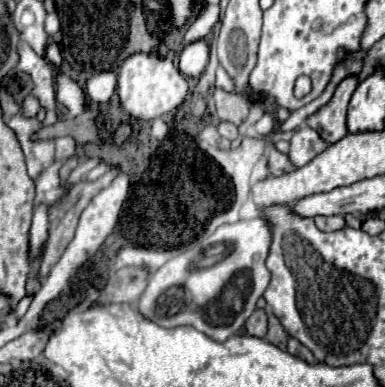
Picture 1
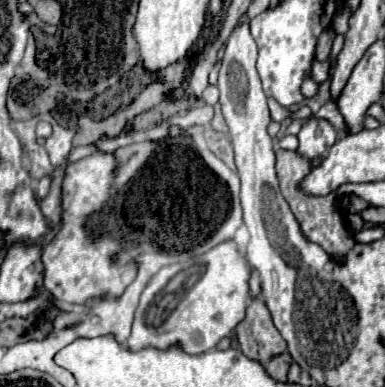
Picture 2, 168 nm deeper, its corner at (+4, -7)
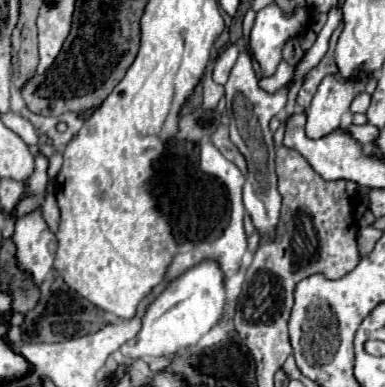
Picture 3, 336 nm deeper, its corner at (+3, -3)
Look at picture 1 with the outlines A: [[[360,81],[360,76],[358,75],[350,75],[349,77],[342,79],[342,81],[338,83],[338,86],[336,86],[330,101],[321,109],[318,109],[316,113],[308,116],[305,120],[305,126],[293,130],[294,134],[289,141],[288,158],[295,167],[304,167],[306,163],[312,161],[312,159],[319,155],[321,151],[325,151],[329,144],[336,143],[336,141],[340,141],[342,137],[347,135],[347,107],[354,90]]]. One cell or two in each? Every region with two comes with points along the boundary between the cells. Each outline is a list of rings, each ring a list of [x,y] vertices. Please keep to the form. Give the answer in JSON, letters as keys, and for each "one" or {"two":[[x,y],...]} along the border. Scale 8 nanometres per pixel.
{"A":{"two":[[305,126],[311,126],[316,129],[328,144]]}}

